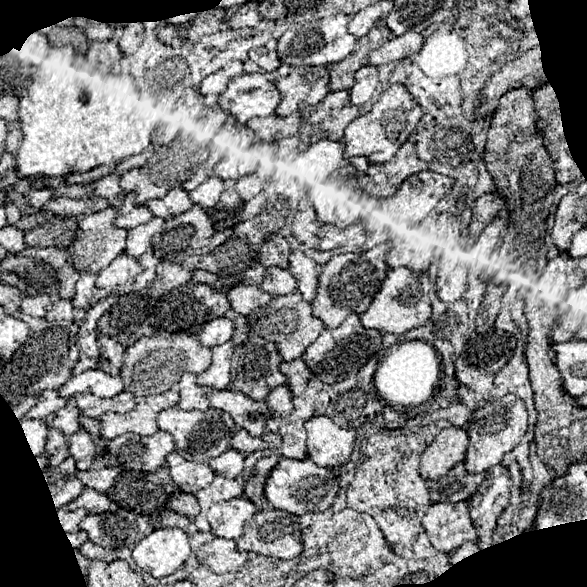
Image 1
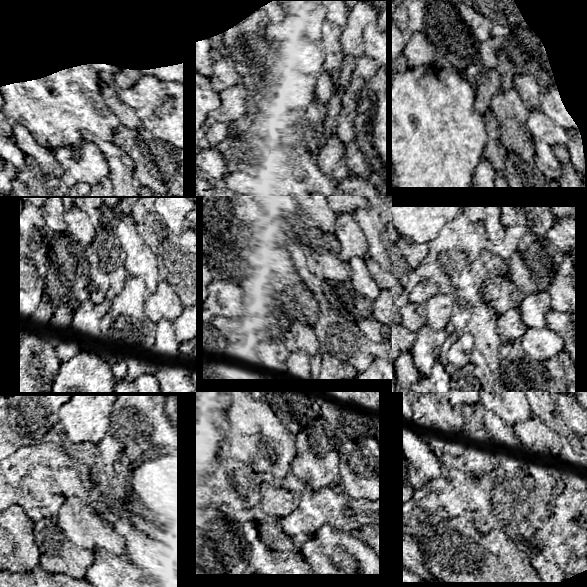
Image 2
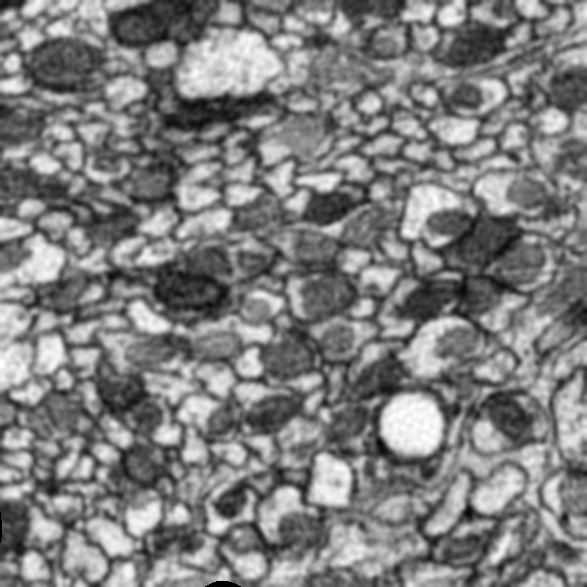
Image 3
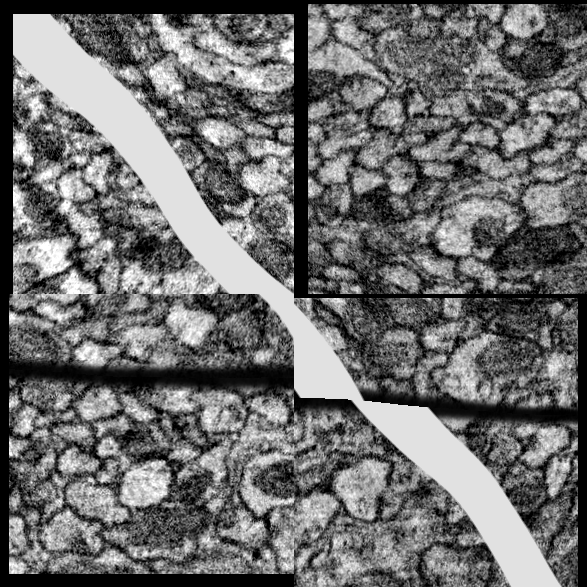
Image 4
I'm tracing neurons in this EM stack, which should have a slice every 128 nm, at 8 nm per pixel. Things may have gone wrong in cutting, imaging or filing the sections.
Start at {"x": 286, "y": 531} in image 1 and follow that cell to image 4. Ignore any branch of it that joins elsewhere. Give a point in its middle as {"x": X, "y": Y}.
{"x": 288, "y": 533}

